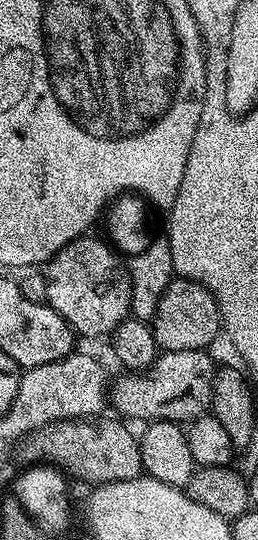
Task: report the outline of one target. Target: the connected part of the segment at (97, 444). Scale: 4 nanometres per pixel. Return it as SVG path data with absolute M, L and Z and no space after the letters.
M101 416L96 420L53 422L31 432L19 443L21 458L25 461L23 463L48 463L64 472L70 479L78 478L79 481L89 482L88 484L93 486L142 477L141 444L138 435L132 434L125 427L128 425L124 421L116 417L105 417Z

